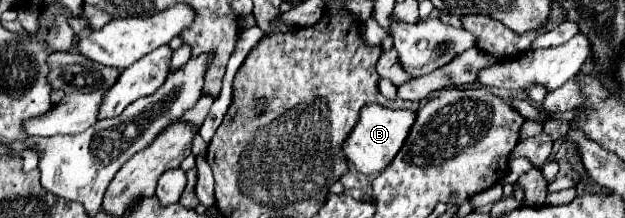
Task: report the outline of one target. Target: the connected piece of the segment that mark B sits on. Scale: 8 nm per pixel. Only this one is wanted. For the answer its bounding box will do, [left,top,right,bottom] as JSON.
[345,106,417,174]

